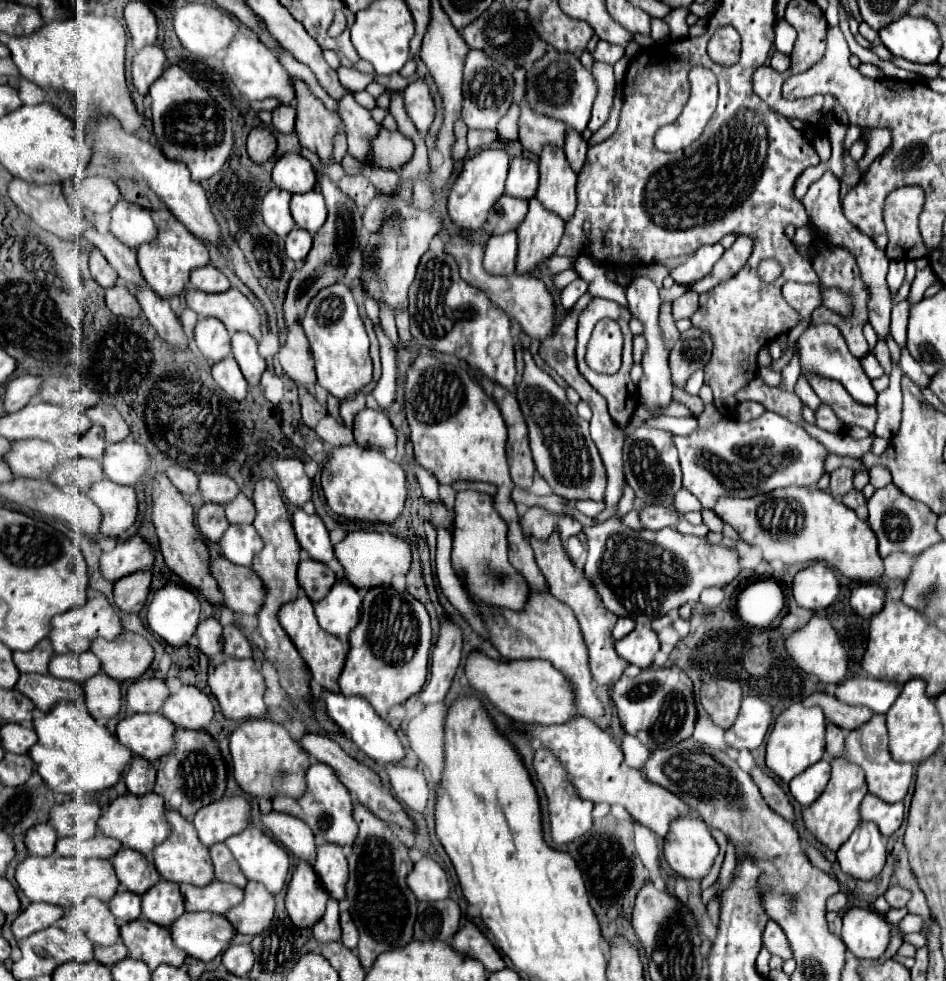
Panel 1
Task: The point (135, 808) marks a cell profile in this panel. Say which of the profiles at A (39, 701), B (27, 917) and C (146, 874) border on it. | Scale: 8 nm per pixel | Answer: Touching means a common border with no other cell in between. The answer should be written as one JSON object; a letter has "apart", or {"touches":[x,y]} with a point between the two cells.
{"A":"apart","B":"apart","C":{"touches":[136,850]}}

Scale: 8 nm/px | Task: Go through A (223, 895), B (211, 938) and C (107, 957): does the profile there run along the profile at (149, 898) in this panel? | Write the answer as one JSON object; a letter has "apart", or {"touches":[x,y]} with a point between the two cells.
{"A":{"touches":[182,896]},"B":{"touches":[177,918]},"C":"apart"}

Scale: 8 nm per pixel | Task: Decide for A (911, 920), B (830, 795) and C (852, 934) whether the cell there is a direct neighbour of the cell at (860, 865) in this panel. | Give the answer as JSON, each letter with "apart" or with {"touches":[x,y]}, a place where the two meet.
{"A":"apart","B":{"touches":[847,838]},"C":"apart"}

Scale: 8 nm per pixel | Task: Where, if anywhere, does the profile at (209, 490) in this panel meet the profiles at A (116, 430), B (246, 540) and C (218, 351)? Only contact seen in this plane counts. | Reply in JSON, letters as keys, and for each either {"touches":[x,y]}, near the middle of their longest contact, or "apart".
{"A":"apart","B":"apart","C":"apart"}

